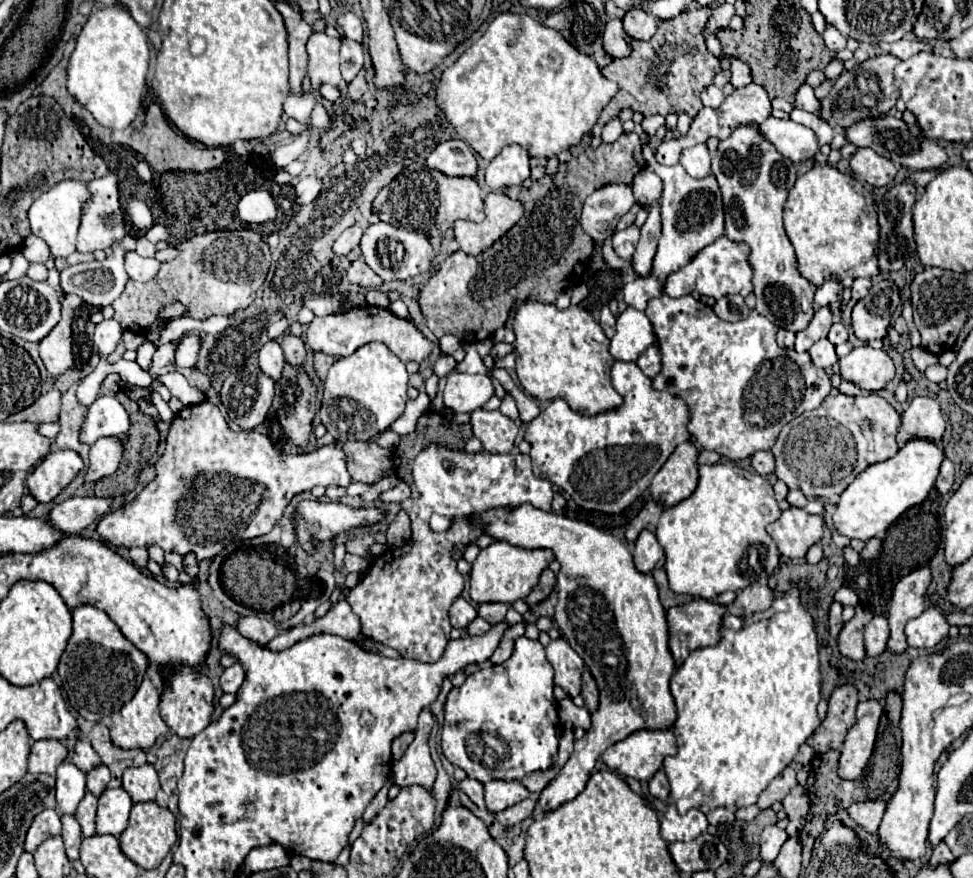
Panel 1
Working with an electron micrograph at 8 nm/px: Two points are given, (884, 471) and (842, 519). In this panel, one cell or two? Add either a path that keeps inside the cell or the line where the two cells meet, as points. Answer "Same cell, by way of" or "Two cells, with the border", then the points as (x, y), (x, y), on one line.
Same cell, by way of (843, 519)

